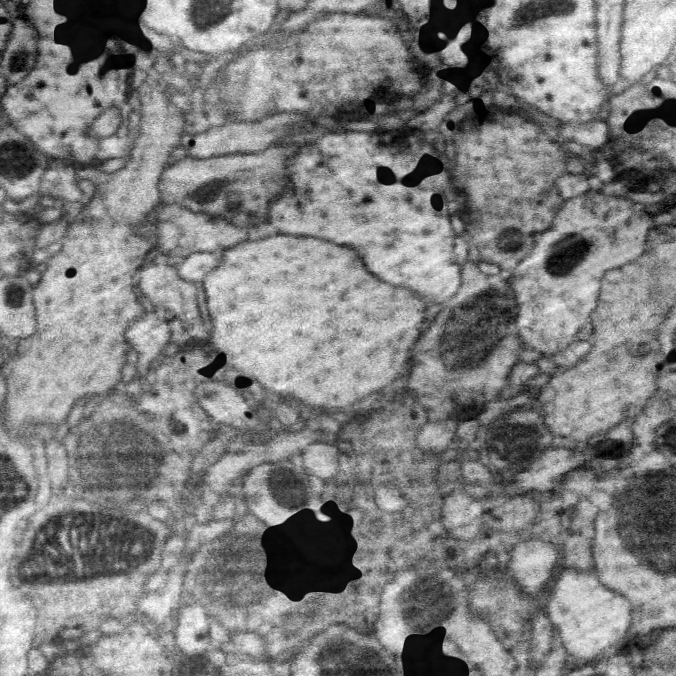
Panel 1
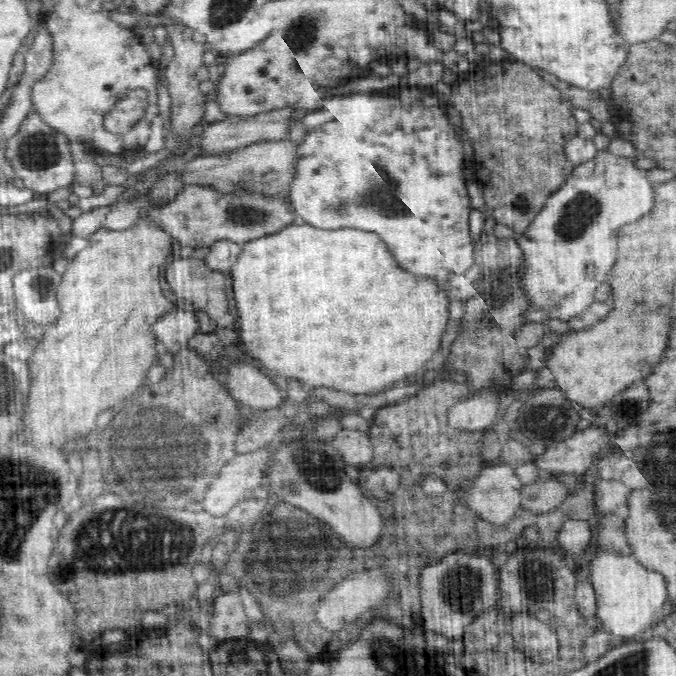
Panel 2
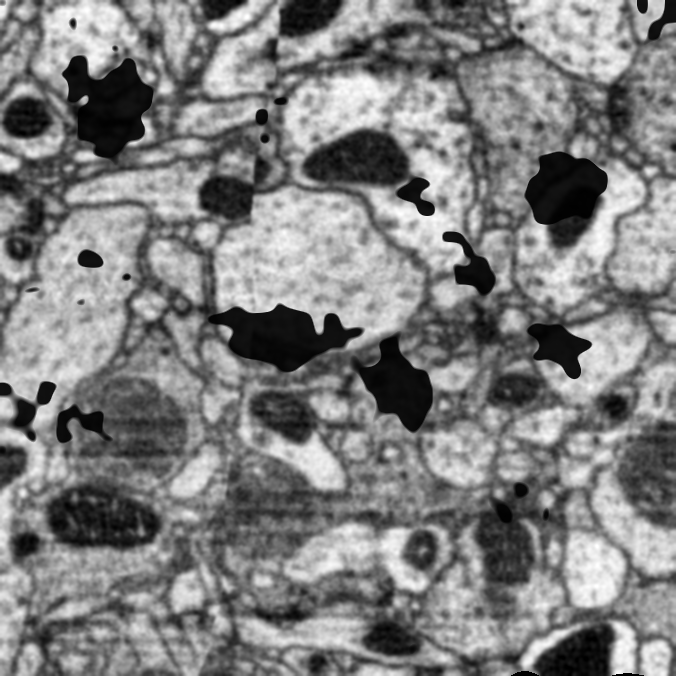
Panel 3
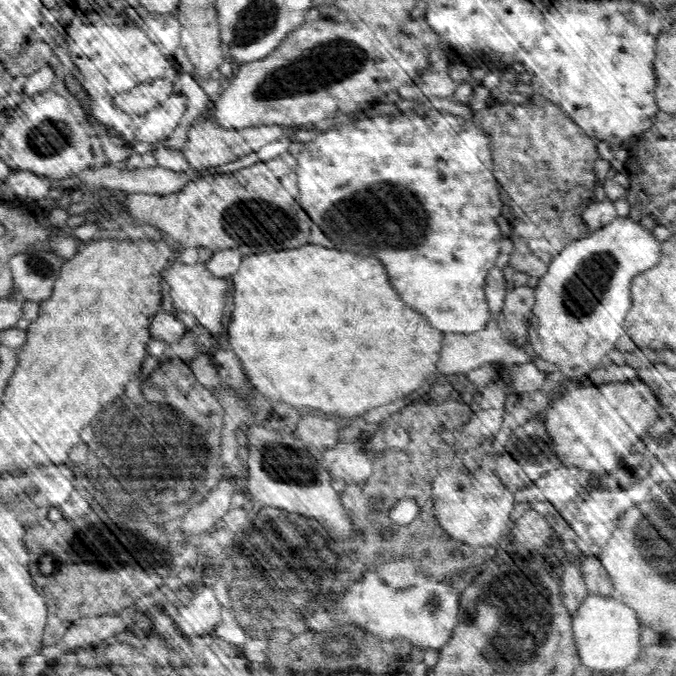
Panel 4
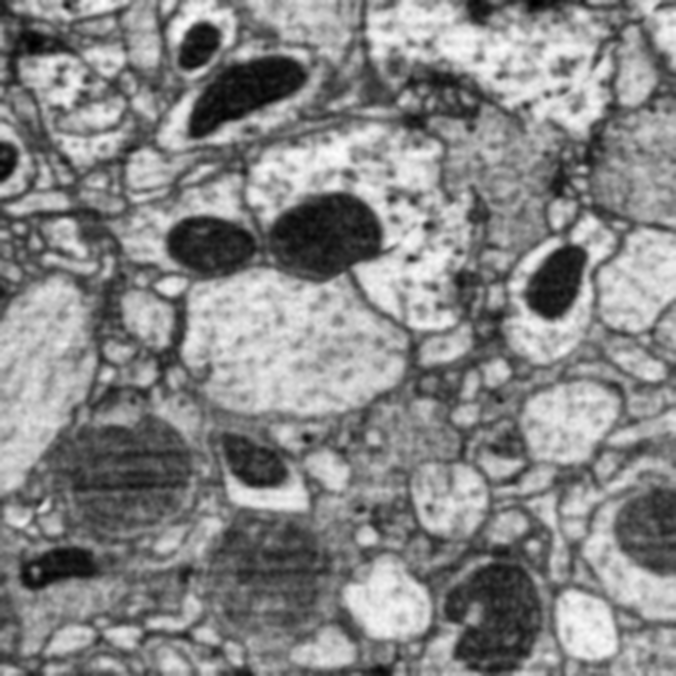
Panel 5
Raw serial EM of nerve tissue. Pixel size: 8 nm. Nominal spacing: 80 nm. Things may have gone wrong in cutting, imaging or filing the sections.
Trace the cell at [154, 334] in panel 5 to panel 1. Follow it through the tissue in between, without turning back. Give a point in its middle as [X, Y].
[160, 284]

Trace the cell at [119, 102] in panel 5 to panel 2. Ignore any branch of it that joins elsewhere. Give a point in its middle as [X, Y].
[127, 115]

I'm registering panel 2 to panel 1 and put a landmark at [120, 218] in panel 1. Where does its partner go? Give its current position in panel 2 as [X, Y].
[149, 208]

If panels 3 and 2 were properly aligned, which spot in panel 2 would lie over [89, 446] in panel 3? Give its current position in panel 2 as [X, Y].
[118, 475]

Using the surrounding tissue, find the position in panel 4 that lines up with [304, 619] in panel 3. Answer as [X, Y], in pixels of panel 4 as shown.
[320, 673]

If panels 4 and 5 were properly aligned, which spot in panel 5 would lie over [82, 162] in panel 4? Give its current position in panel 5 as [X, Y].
[31, 187]

